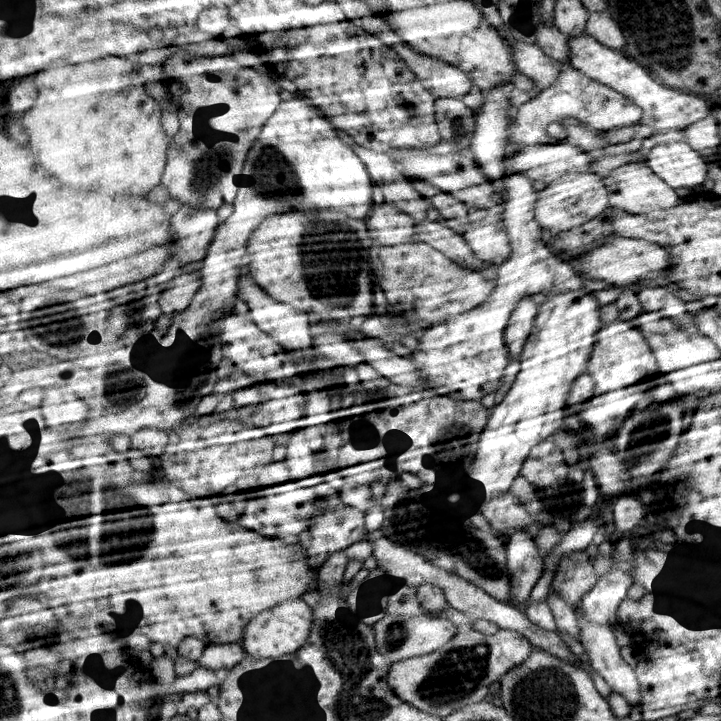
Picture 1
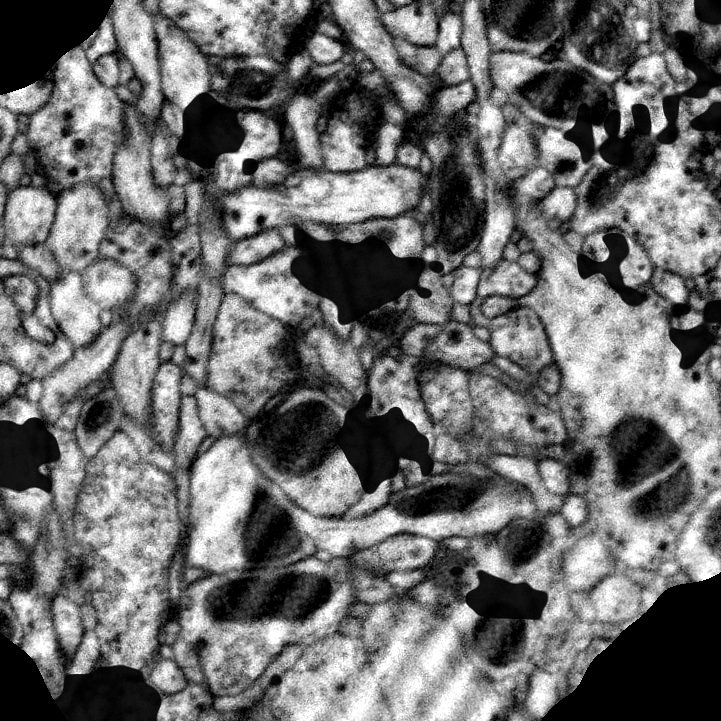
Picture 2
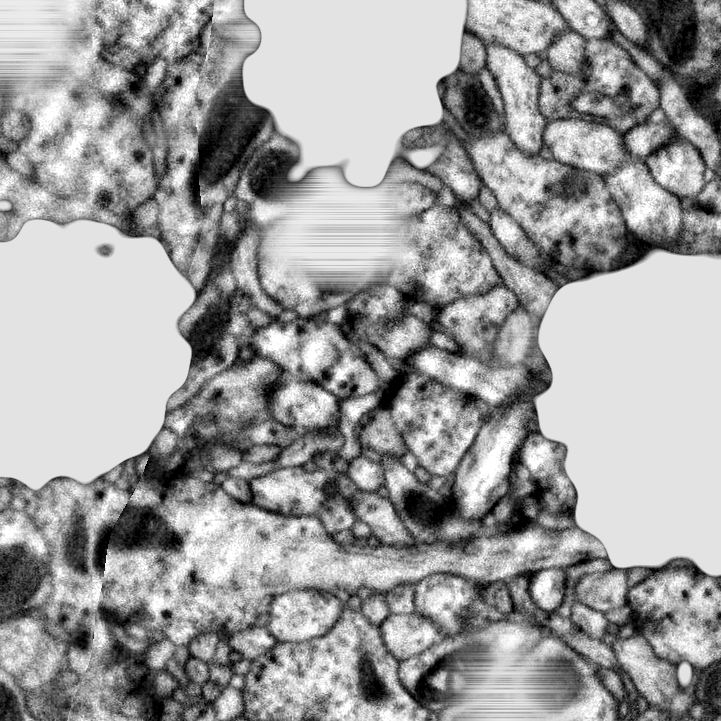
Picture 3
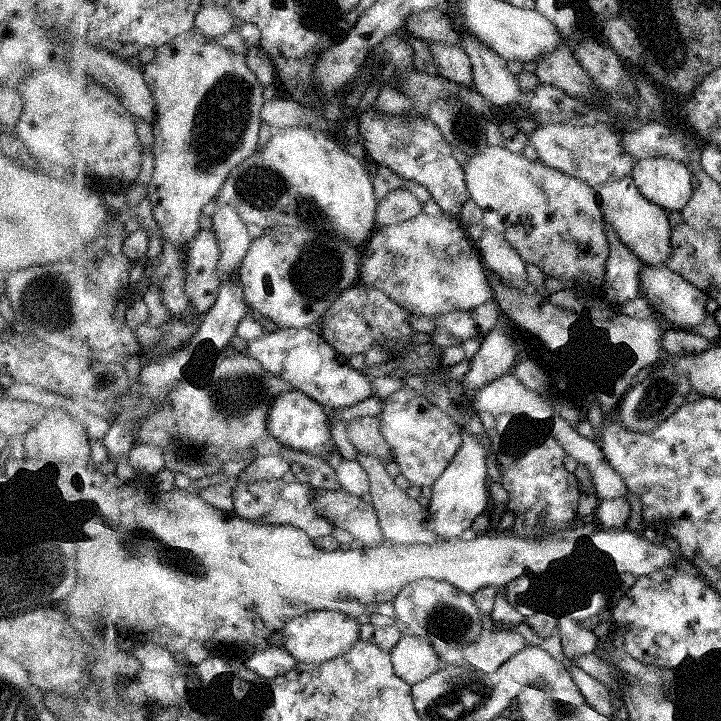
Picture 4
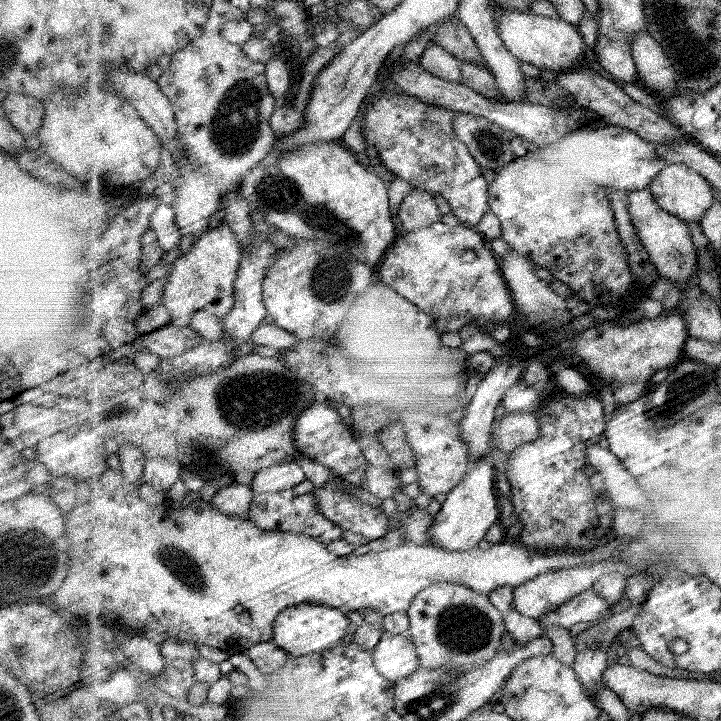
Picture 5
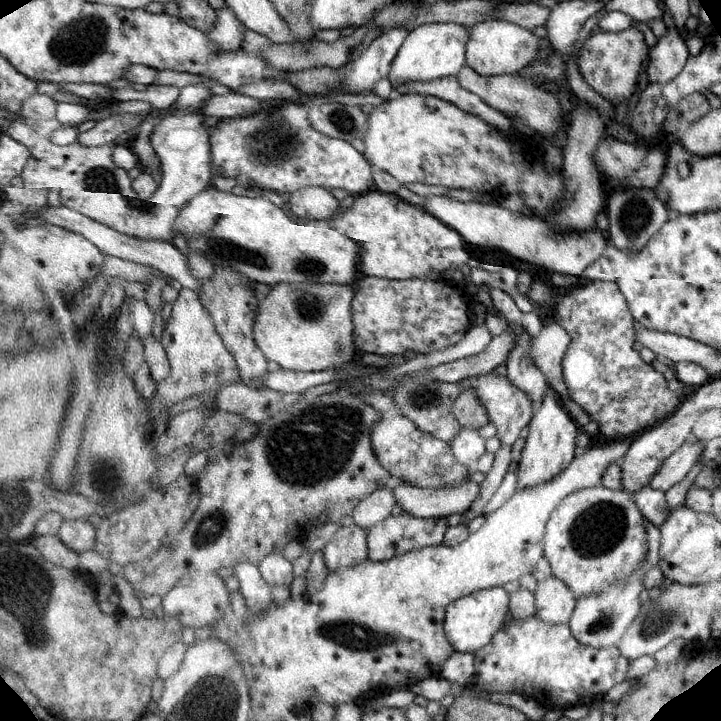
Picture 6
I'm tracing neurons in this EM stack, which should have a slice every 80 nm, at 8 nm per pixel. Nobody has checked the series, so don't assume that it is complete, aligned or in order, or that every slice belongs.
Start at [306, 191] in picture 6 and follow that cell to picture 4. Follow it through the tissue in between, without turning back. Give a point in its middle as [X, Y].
[402, 205]

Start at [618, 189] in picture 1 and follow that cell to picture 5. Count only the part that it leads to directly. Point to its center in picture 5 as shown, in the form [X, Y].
[668, 239]

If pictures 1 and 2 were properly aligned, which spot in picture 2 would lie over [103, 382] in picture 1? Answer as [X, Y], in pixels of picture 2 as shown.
[530, 561]

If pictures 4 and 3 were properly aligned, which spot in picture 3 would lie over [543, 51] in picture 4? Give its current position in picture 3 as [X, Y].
[561, 43]

